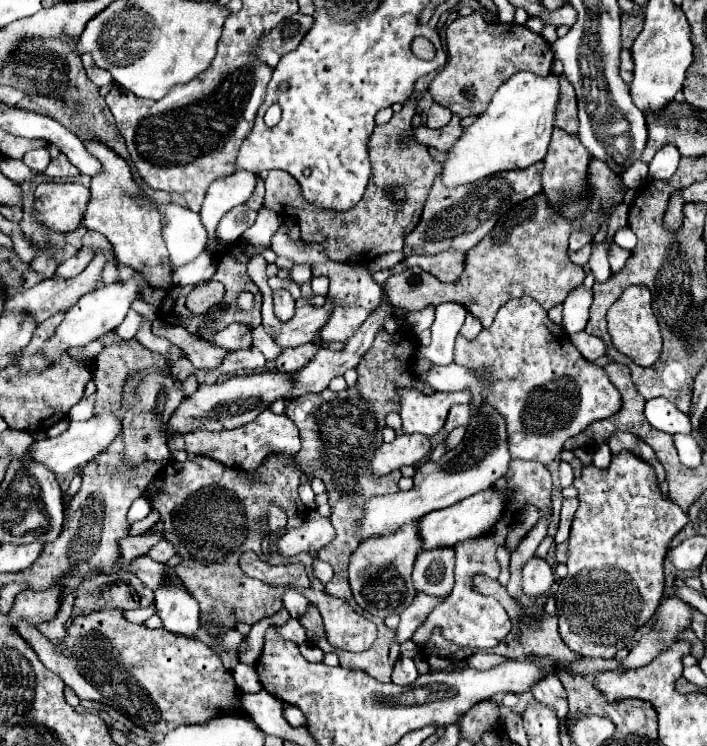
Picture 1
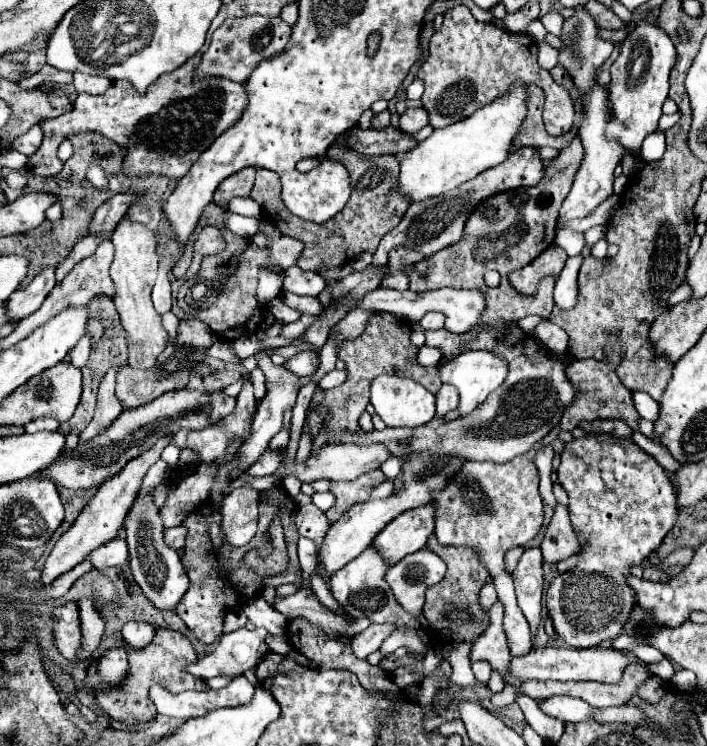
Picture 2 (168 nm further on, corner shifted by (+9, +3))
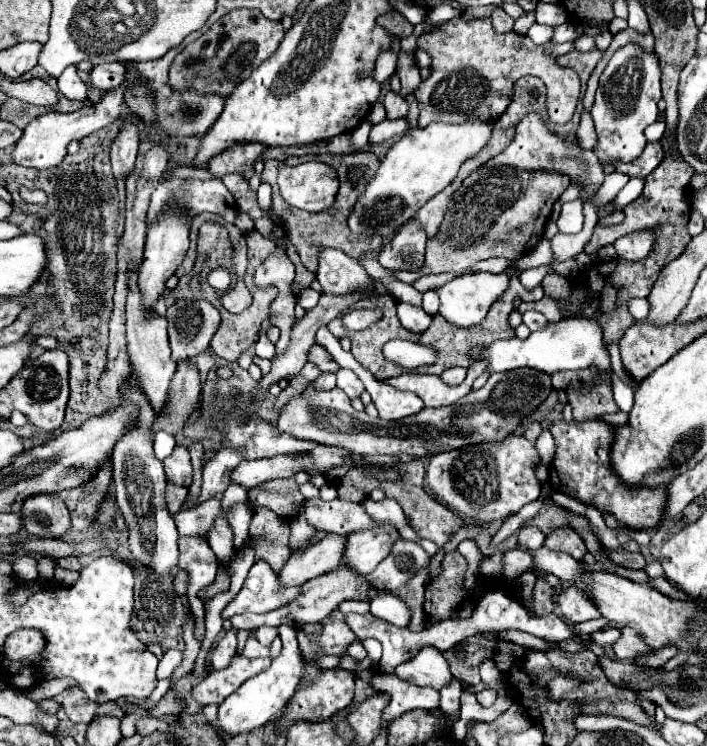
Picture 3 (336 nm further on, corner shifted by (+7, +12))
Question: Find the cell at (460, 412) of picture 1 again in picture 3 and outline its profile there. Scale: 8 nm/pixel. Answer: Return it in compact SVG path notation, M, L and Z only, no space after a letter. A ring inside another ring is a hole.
M455 366L455 368L447 368L443 374L441 374L441 380L449 386L459 386L463 380L465 380L465 368L461 366Z

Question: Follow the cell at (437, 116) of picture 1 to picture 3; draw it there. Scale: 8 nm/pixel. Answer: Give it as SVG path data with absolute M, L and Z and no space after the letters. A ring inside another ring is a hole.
M387 92L387 96L383 98L385 110L387 110L387 118L395 120L395 118L403 118L409 112L409 104L403 96L395 94L395 92Z

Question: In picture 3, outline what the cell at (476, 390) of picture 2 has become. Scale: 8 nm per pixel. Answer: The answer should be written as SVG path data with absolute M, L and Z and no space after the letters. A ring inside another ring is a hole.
M569 318L569 320L551 322L545 330L531 332L531 336L527 340L519 340L519 338L495 340L487 348L471 348L469 360L485 362L487 374L507 372L507 370L515 370L515 368L535 368L535 370L549 372L549 374L555 374L559 370L579 370L579 368L587 368L587 366L605 368L605 372L611 374L613 396L619 409L629 413L634 404L633 389L621 382L611 370L609 354L603 346L603 334L601 334L599 324L589 318Z

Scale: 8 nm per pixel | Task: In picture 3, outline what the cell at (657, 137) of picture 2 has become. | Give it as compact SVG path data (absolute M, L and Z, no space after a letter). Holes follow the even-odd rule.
M657 120L645 129L644 134L648 142L659 142L663 132L665 132L665 122Z

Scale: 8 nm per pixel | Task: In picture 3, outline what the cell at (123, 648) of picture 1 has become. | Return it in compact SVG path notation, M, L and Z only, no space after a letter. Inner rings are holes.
M33 628L13 632L13 636L9 636L3 644L3 654L7 660L13 660L13 662L33 660L45 648L43 638L45 636L41 634L41 630L33 630Z

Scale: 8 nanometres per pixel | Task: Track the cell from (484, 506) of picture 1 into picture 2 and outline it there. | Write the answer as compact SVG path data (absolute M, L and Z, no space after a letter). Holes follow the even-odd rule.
M431 505L403 511L385 529L379 531L371 547L387 561L387 565L395 565L405 555L425 549L429 535L435 531L433 519L435 513Z

